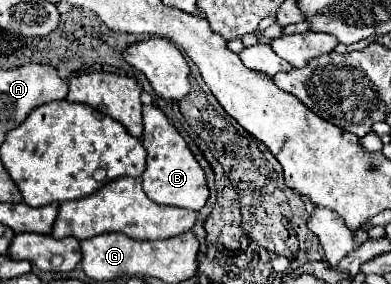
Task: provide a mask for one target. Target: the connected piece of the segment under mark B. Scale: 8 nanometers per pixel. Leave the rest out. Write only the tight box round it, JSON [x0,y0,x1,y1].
[141,105,209,211]

